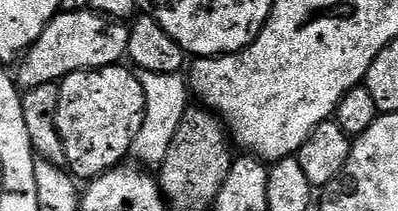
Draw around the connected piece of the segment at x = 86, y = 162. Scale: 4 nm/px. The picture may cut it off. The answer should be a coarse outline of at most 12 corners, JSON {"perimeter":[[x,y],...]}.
{"perimeter":[[122,64],[62,79],[56,124],[75,179],[131,157],[144,88]]}

